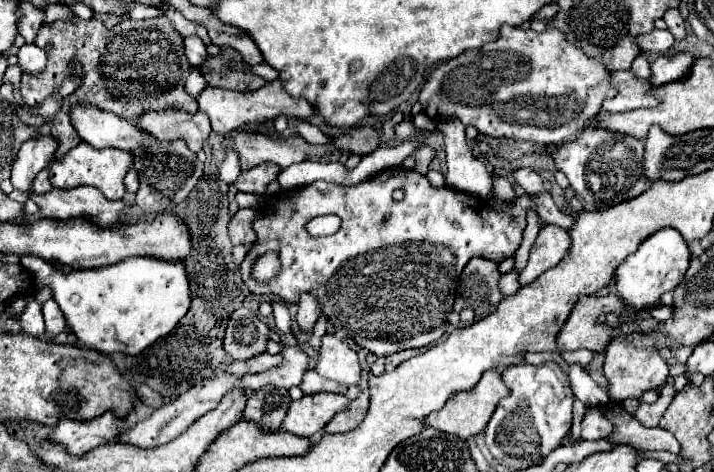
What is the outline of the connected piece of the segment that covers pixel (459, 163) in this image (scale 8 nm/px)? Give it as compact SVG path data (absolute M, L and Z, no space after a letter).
M452 118L438 122L438 130L444 134L446 142L446 186L488 200L492 196L494 174L470 152L464 124Z

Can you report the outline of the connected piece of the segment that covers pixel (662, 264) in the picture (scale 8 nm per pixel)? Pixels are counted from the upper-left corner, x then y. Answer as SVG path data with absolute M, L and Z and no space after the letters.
M664 228L654 232L652 236L648 236L634 254L630 254L616 270L614 274L614 294L624 302L624 312L616 314L620 322L626 322L632 318L634 312L640 310L648 310L654 308L660 302L660 296L664 292L674 290L686 270L688 270L688 262L690 262L690 252L686 246L686 240L682 240L680 232L674 228Z

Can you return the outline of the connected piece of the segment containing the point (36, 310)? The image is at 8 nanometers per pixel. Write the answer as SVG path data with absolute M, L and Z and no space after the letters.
M30 302L24 310L24 314L18 318L22 334L42 338L44 336L44 320L42 320L42 308L38 302Z

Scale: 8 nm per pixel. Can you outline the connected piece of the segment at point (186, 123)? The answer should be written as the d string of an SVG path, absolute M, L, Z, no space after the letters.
M184 110L150 112L140 118L138 128L158 140L184 140L192 152L202 150L204 142L210 136L210 122L200 110L196 114L188 114Z

